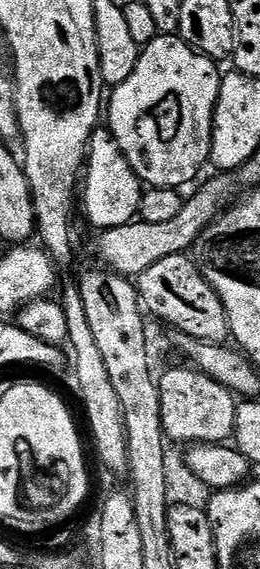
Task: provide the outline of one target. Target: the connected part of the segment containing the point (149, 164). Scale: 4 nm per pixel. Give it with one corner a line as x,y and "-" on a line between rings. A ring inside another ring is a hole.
159,34
150,44
145,45
139,51
138,61
136,62
136,70
132,70
132,74
128,74
128,78
123,84
117,85
113,89
114,92
108,96
108,127
110,132
116,138
122,153
132,166
132,170
138,175
138,179
143,185
150,188
172,188
175,190
185,189
185,184
190,184
202,172
202,167
207,167
210,159
210,147
212,146
212,134
214,133
214,108
218,105
218,95
220,94
220,86
222,85
223,73
218,72
219,65
211,60
209,56
203,56
201,52
191,48
190,45
182,41
182,37
177,34

